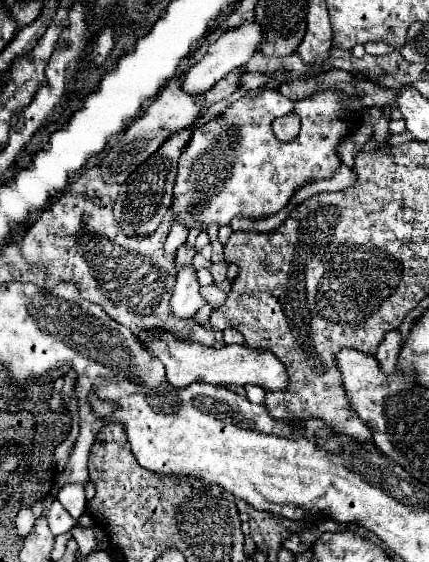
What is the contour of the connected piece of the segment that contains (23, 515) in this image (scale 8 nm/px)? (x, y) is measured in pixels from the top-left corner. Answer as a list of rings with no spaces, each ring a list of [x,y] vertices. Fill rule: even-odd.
[[[24,507],[24,509],[18,513],[18,517],[16,517],[16,529],[18,529],[18,535],[26,537],[26,535],[34,529],[34,525],[36,525],[36,517],[34,517],[32,509],[30,509],[30,507]]]

